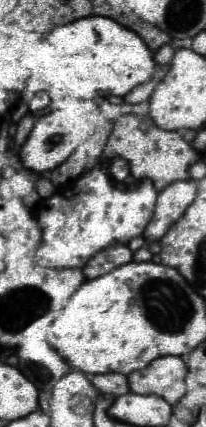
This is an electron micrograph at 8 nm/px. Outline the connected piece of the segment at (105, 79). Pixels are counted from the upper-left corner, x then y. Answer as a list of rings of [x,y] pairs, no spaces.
[[[88,16],[54,28],[38,46],[32,60],[32,76],[72,98],[98,98],[98,92],[126,96],[156,72],[154,52],[130,28],[108,16]]]

